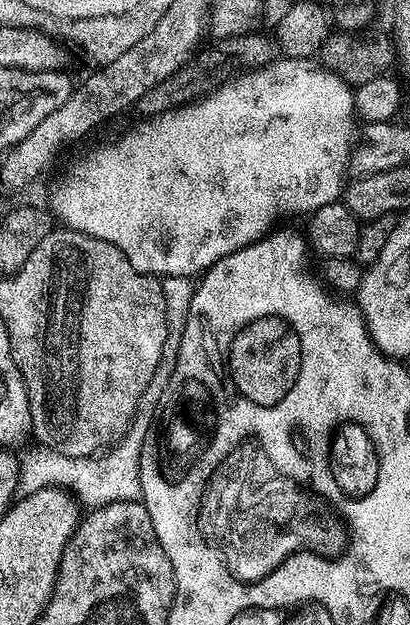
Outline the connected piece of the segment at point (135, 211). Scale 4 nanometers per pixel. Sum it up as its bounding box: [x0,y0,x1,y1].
[47,56,355,278]

